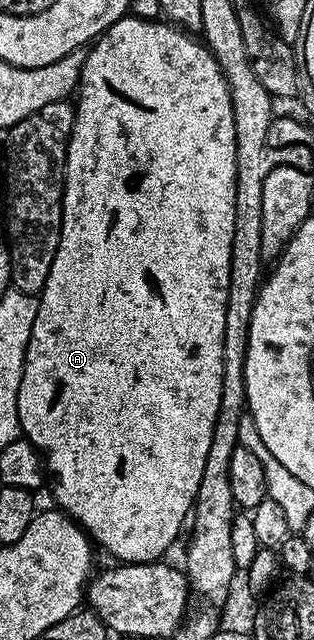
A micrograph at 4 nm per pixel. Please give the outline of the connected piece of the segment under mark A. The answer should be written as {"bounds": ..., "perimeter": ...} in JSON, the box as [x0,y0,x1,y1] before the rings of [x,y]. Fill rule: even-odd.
{"bounds":[17,17,237,563],"perimeter":[[[124,17],[124,18],[122,18],[122,19],[118,19],[118,20],[117,20],[117,21],[116,21],[116,22],[115,22],[115,24],[113,24],[113,25],[112,25],[112,26],[111,26],[111,27],[110,27],[110,29],[108,29],[108,30],[107,30],[107,31],[105,31],[105,32],[103,32],[103,34],[102,34],[102,35],[100,35],[100,36],[99,36],[99,38],[98,38],[98,39],[96,39],[96,40],[94,40],[94,43],[93,43],[93,46],[92,46],[92,47],[91,47],[91,48],[90,48],[90,50],[88,50],[88,51],[87,51],[87,52],[86,52],[86,55],[85,55],[85,58],[84,58],[84,60],[83,60],[83,68],[82,68],[82,69],[81,69],[81,77],[80,77],[80,78],[79,78],[79,85],[78,85],[78,88],[77,88],[77,95],[80,95],[80,99],[79,99],[79,103],[78,103],[78,102],[76,102],[76,103],[75,103],[75,104],[74,104],[74,109],[75,109],[75,120],[74,120],[74,121],[73,121],[73,129],[72,129],[72,130],[71,130],[71,136],[70,136],[70,137],[69,137],[69,141],[68,141],[68,142],[67,142],[67,176],[65,176],[65,178],[64,178],[64,179],[63,179],[63,224],[62,224],[62,225],[61,225],[61,241],[60,241],[60,242],[59,242],[59,248],[58,248],[58,249],[57,249],[57,257],[53,257],[53,265],[52,265],[52,266],[51,266],[51,268],[50,268],[50,269],[49,269],[49,281],[45,281],[45,285],[44,285],[44,286],[43,286],[43,290],[42,290],[42,292],[41,292],[41,294],[40,294],[40,295],[39,295],[39,296],[38,296],[38,300],[39,300],[39,308],[38,308],[38,309],[37,309],[37,321],[33,321],[33,333],[32,333],[32,334],[31,334],[31,336],[30,336],[30,337],[29,337],[29,345],[28,345],[28,346],[27,346],[27,352],[26,352],[26,353],[25,353],[25,369],[24,369],[24,370],[23,370],[23,376],[22,376],[22,377],[21,377],[21,393],[17,393],[17,413],[21,413],[21,429],[22,429],[22,430],[23,430],[23,434],[24,434],[24,436],[25,436],[25,438],[27,438],[27,439],[28,439],[28,440],[29,440],[29,442],[31,442],[31,444],[32,444],[32,445],[34,445],[34,447],[35,447],[35,448],[37,448],[37,450],[38,450],[38,451],[40,451],[40,452],[41,452],[41,453],[45,453],[45,467],[46,467],[46,470],[47,470],[47,471],[48,471],[48,472],[49,472],[49,479],[50,479],[50,483],[51,483],[51,479],[52,479],[52,483],[51,483],[51,491],[52,491],[52,493],[53,493],[53,494],[55,494],[55,503],[54,503],[54,506],[55,506],[55,507],[56,507],[56,508],[58,508],[58,510],[61,510],[61,511],[65,511],[65,512],[67,512],[67,514],[68,514],[68,515],[70,515],[70,516],[71,516],[71,518],[72,518],[72,519],[74,519],[74,520],[75,520],[75,522],[76,522],[76,523],[78,523],[78,524],[79,524],[79,526],[80,526],[80,527],[82,527],[82,528],[83,528],[83,530],[84,530],[84,531],[86,531],[86,532],[87,532],[87,534],[88,534],[88,536],[90,536],[90,538],[91,538],[91,539],[92,539],[92,540],[94,540],[94,542],[95,542],[95,543],[96,543],[96,544],[98,544],[98,546],[99,546],[99,543],[100,543],[100,545],[101,545],[101,546],[103,546],[103,547],[104,547],[104,549],[105,549],[105,550],[107,550],[107,551],[108,551],[108,553],[109,553],[109,554],[111,554],[111,555],[116,555],[116,557],[117,557],[117,558],[119,558],[119,559],[116,559],[116,560],[119,560],[119,561],[122,561],[122,562],[123,562],[123,563],[153,563],[153,562],[156,562],[156,561],[159,561],[159,560],[162,560],[162,559],[163,559],[163,558],[164,558],[164,556],[166,556],[166,555],[163,555],[163,554],[165,554],[165,553],[166,553],[166,551],[167,551],[167,550],[169,550],[169,549],[170,549],[170,547],[171,547],[171,546],[173,546],[173,545],[174,545],[174,543],[175,543],[175,538],[177,538],[177,537],[178,537],[178,535],[179,535],[179,530],[181,530],[181,529],[182,529],[182,527],[185,527],[185,524],[186,524],[186,523],[187,523],[187,522],[188,522],[188,519],[189,519],[189,516],[190,516],[190,515],[191,515],[191,514],[192,514],[192,511],[193,511],[193,508],[194,508],[194,505],[195,505],[195,498],[196,498],[196,497],[197,497],[197,489],[198,489],[198,488],[199,488],[199,486],[200,486],[200,485],[201,485],[201,477],[202,477],[202,476],[203,476],[203,474],[204,474],[204,473],[205,473],[205,461],[206,461],[206,460],[207,460],[207,458],[208,458],[208,457],[209,457],[209,445],[210,445],[210,444],[211,444],[211,442],[212,442],[212,441],[213,441],[213,429],[214,429],[214,428],[215,428],[215,422],[216,422],[216,421],[217,421],[217,413],[218,413],[218,412],[219,412],[219,410],[220,410],[220,409],[221,409],[221,385],[222,385],[222,384],[223,384],[223,342],[224,342],[224,341],[225,341],[225,313],[226,313],[226,312],[227,312],[227,302],[228,302],[228,301],[229,301],[229,261],[230,261],[230,260],[231,260],[231,250],[232,250],[232,249],[233,249],[233,217],[234,217],[234,216],[235,216],[235,178],[236,178],[236,177],[237,177],[237,149],[236,149],[236,148],[235,148],[235,126],[234,126],[234,125],[233,125],[233,101],[232,101],[232,100],[231,100],[231,94],[230,94],[230,93],[229,93],[229,85],[228,85],[228,84],[227,84],[227,82],[226,82],[226,81],[225,81],[225,77],[224,77],[224,76],[223,76],[223,74],[222,74],[222,73],[220,73],[220,72],[219,72],[219,66],[218,66],[218,65],[217,65],[217,61],[216,61],[216,60],[215,60],[215,58],[214,58],[214,57],[213,57],[213,53],[212,53],[212,52],[211,52],[211,51],[210,51],[210,49],[209,49],[209,48],[208,48],[208,47],[207,47],[207,44],[206,44],[206,43],[204,43],[204,42],[202,42],[202,41],[200,41],[200,40],[199,40],[199,39],[198,39],[198,38],[196,38],[196,36],[195,36],[195,35],[194,35],[194,34],[191,34],[191,33],[188,33],[188,32],[186,32],[186,31],[184,31],[184,30],[182,30],[182,29],[180,29],[180,28],[178,28],[178,27],[176,27],[176,26],[174,26],[174,25],[172,25],[172,24],[171,24],[171,23],[170,23],[170,22],[167,22],[167,21],[160,21],[160,20],[159,20],[159,19],[137,19],[137,18],[134,18],[134,17]]]}

